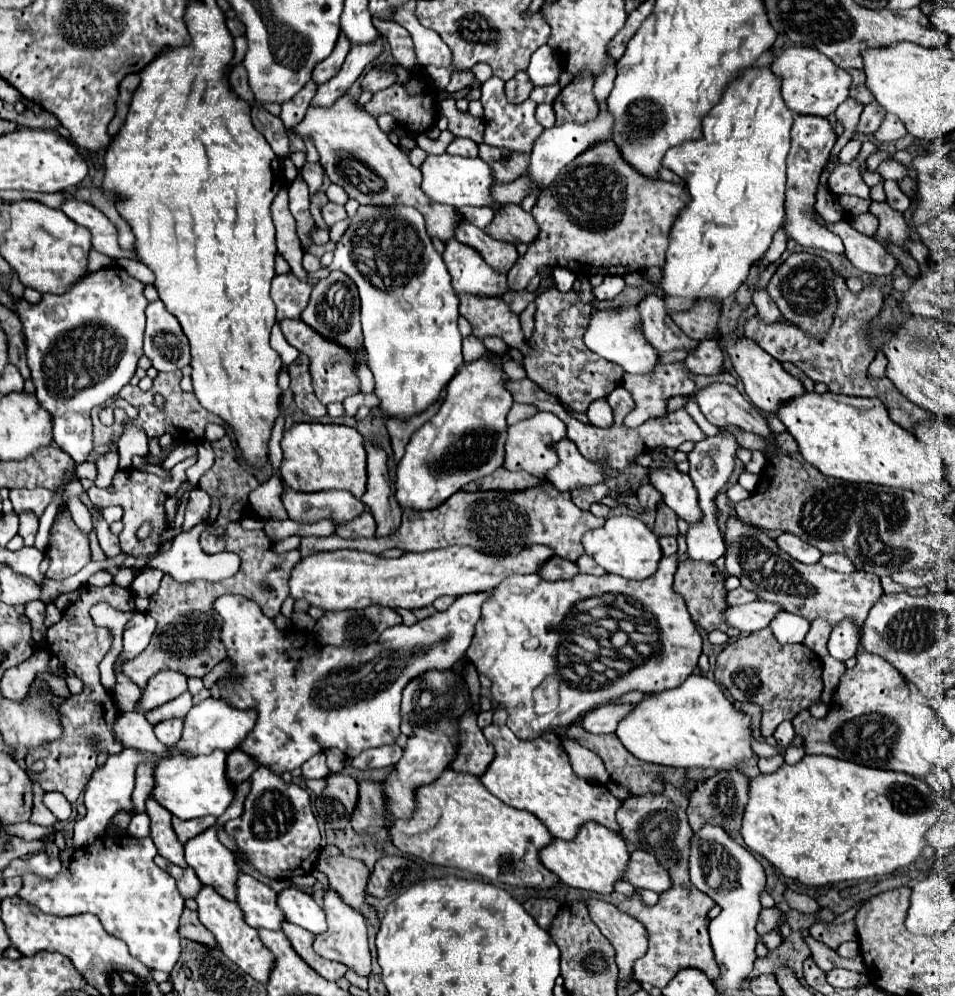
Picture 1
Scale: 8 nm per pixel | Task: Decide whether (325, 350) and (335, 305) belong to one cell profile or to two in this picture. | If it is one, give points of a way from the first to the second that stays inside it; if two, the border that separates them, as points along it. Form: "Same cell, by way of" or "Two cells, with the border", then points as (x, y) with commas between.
Two cells, with the border (304, 322), (308, 327), (311, 327), (311, 330), (317, 331), (326, 339), (340, 345), (340, 347), (345, 347), (353, 354)

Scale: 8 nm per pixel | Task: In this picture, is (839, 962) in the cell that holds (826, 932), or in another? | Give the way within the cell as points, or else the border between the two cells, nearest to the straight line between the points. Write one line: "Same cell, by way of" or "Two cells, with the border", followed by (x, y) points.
Two cells, with the border (810, 936), (818, 940), (819, 942), (824, 943), (824, 945), (827, 945), (828, 947), (830, 947), (830, 949), (837, 951)

